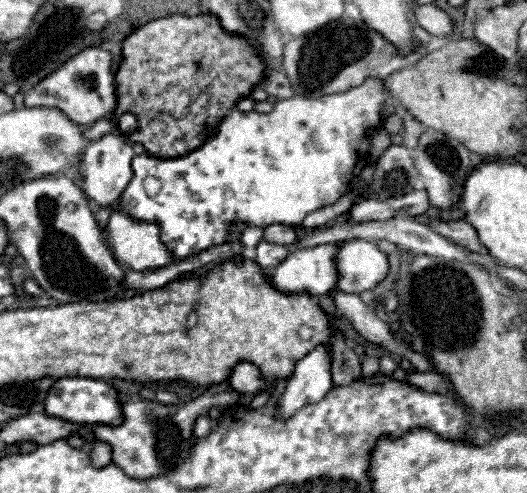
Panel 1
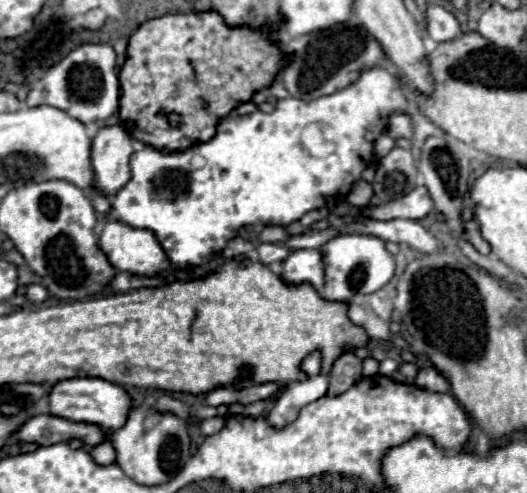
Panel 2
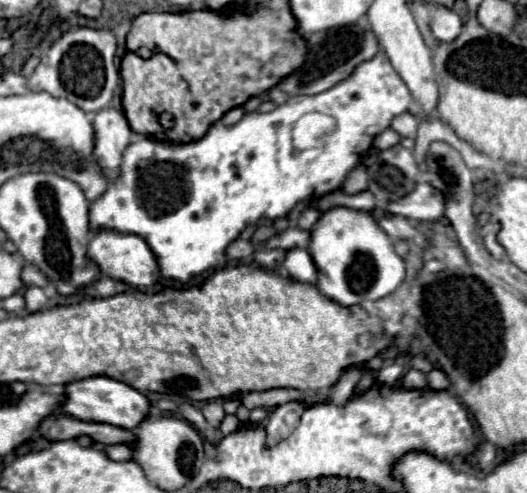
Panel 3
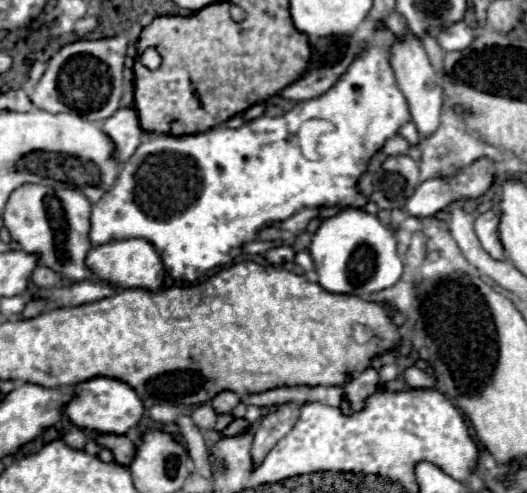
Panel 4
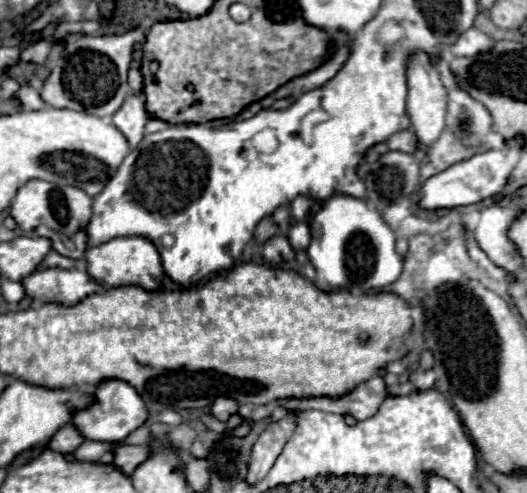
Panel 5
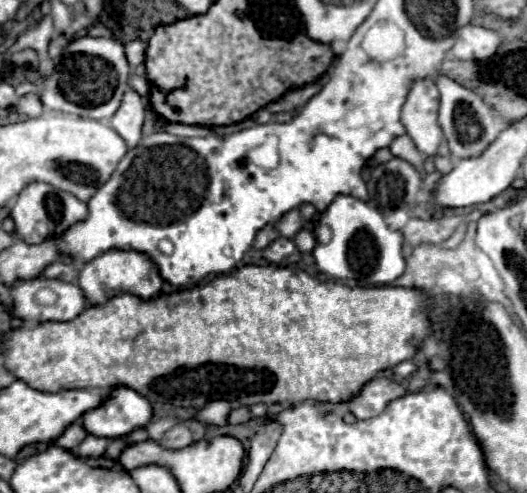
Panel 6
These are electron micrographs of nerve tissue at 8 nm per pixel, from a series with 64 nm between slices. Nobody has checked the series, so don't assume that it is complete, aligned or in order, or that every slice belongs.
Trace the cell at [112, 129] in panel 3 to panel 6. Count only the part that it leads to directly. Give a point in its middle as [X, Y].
[129, 123]

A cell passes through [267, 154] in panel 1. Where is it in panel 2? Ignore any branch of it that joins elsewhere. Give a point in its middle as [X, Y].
[254, 172]

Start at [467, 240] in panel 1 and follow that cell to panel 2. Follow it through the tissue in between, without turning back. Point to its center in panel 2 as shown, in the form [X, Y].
[472, 230]

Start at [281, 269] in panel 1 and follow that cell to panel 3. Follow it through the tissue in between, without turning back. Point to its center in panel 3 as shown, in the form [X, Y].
[300, 265]

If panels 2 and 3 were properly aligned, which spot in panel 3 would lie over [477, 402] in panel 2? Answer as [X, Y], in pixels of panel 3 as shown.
[482, 402]

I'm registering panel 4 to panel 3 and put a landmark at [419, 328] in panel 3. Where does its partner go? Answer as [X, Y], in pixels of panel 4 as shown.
[411, 324]

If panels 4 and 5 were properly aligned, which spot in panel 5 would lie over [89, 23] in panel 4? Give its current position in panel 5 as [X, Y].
[94, 20]

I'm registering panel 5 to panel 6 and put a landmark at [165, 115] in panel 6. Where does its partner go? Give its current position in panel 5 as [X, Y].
[167, 111]

